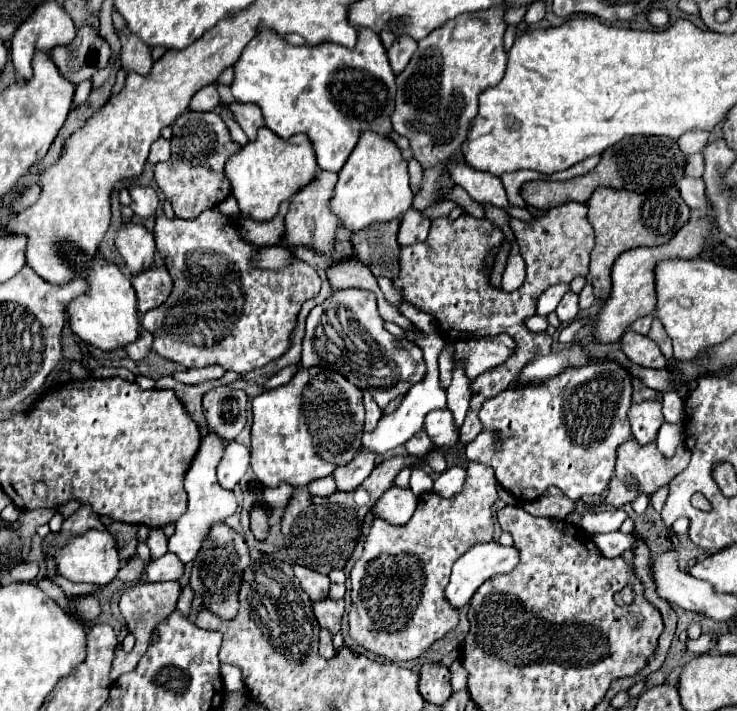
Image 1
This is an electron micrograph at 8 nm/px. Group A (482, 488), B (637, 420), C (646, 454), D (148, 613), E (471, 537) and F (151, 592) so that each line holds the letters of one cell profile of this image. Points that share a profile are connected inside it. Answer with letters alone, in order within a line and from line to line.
A E
B
C
D F

